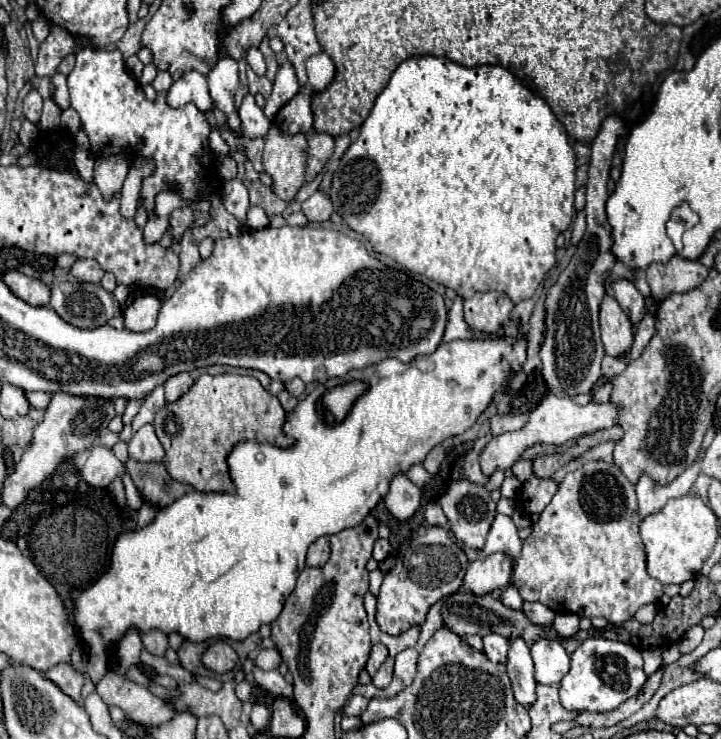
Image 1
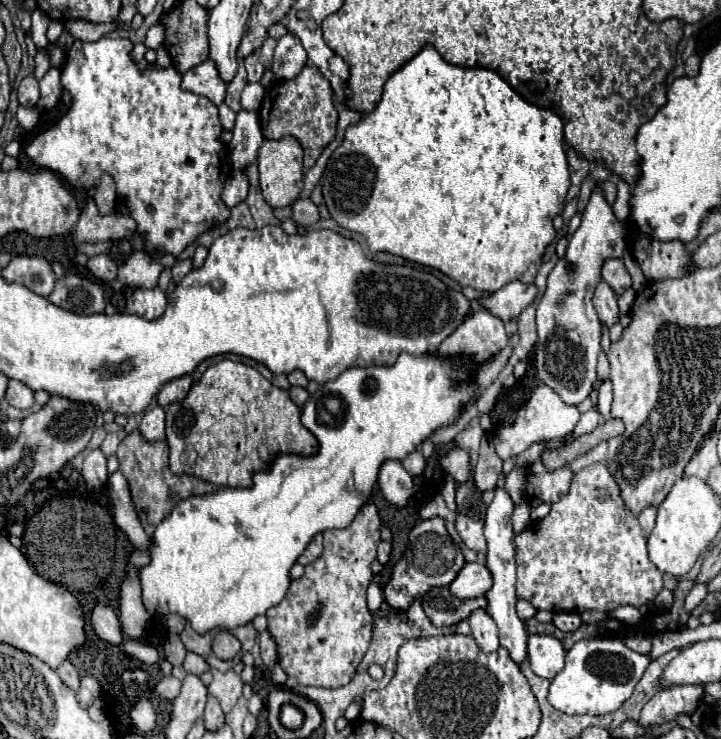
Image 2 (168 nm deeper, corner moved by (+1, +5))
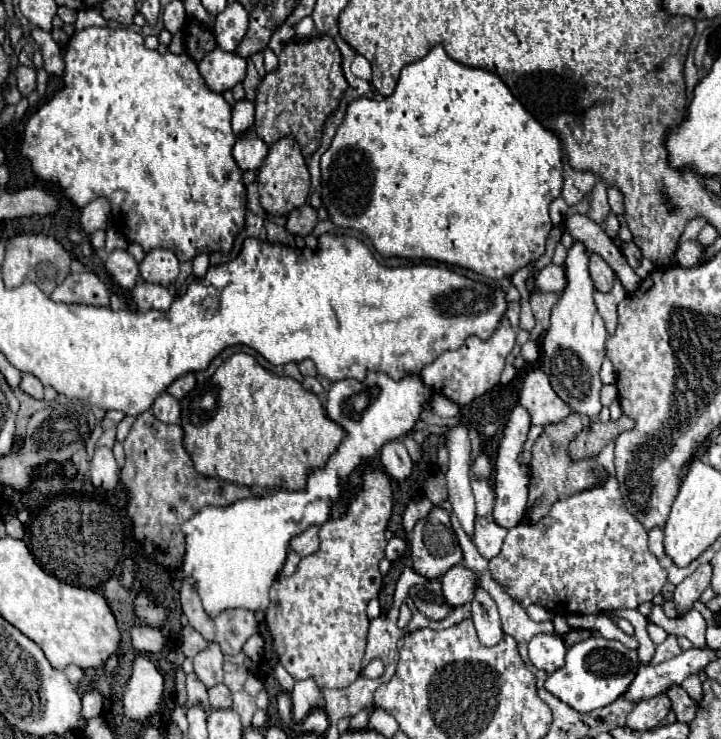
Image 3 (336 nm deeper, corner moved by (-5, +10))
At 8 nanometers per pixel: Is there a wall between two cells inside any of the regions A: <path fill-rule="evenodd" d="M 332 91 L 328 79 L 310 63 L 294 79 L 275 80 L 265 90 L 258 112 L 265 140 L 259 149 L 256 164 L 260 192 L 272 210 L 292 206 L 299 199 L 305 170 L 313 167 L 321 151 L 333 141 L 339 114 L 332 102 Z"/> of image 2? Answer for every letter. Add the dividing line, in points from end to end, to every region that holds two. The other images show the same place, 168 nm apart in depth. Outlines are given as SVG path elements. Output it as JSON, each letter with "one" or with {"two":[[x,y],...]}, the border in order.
{"A":{"two":[[265,140],[277,139],[284,135],[294,137],[302,148],[302,166],[305,169]]}}

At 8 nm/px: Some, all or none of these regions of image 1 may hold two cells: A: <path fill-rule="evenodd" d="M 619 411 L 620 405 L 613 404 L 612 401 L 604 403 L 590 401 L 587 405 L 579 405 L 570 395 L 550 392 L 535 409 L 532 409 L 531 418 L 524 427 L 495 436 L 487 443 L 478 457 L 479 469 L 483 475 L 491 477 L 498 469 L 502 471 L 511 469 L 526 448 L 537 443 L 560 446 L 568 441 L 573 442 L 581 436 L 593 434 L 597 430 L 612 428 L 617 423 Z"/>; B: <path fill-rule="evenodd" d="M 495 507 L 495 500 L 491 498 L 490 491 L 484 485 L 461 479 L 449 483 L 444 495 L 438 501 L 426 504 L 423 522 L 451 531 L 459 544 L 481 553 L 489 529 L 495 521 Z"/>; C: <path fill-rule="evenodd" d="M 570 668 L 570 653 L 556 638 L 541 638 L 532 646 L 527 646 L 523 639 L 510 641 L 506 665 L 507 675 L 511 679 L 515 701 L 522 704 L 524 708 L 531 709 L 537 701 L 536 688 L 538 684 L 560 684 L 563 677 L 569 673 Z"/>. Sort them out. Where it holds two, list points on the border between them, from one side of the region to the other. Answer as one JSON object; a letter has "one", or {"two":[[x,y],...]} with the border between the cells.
{"A":"one","B":{"two":[[439,500],[444,515],[450,530]]},"C":{"two":[[530,646],[529,652],[533,663],[533,676],[538,683]]}}

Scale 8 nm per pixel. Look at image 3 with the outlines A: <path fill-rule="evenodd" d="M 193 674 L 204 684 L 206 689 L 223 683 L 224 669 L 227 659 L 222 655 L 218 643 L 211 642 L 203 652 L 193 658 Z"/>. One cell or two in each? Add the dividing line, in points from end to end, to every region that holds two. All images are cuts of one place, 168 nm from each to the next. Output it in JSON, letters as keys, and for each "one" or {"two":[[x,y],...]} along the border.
{"A":"one"}

